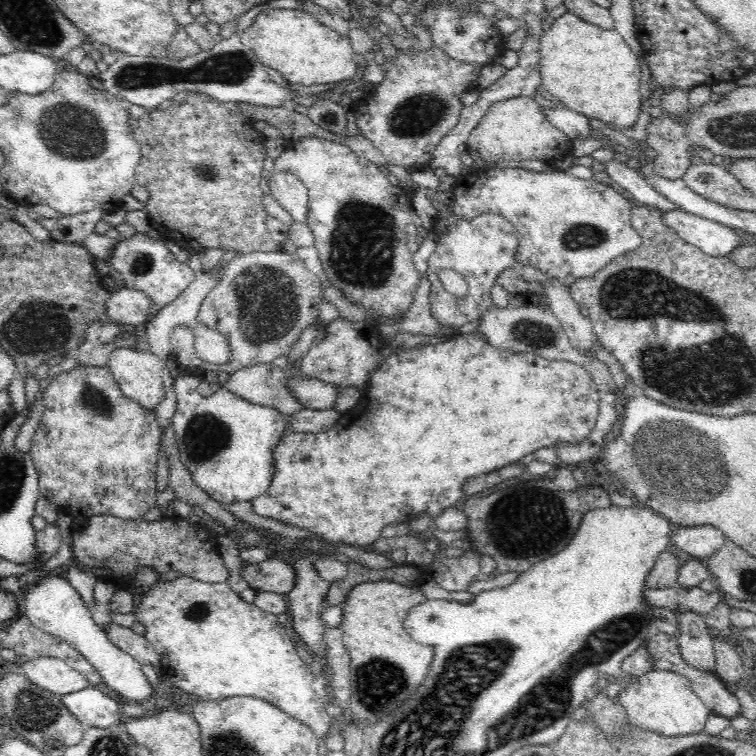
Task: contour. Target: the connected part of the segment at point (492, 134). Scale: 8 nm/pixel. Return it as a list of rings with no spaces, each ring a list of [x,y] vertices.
[[[518,96],[492,104],[472,130],[467,146],[469,150],[476,149],[484,161],[495,163],[532,159],[552,163],[552,160],[566,158],[573,152],[572,140],[548,121],[544,107],[540,107],[533,96]]]

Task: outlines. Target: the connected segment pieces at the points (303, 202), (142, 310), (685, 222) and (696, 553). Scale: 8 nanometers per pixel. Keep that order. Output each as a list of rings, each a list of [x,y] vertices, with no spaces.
[[[282,170],[273,172],[268,180],[272,195],[296,222],[308,222],[309,190],[304,183],[293,174]]]
[[[126,286],[111,294],[107,312],[112,322],[132,328],[144,326],[151,320],[152,300],[144,292]]]
[[[676,208],[669,211],[660,211],[659,213],[663,223],[675,230],[682,240],[701,248],[704,253],[710,256],[729,256],[730,252],[742,241],[733,227],[724,226],[714,220],[690,214],[685,210]]]
[[[698,525],[675,528],[672,543],[693,557],[705,559],[722,548],[725,538],[725,534],[712,525]]]

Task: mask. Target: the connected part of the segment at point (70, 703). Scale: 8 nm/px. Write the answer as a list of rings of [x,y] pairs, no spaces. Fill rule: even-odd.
[[[95,687],[61,695],[60,699],[85,728],[122,726],[122,704]]]

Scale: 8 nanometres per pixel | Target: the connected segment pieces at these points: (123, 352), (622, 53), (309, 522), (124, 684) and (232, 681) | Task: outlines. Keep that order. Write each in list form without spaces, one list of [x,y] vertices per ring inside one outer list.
[[[118,348],[110,356],[107,368],[121,394],[152,410],[162,402],[165,362],[152,352],[140,348]]]
[[[568,10],[555,19],[541,38],[539,69],[540,86],[564,107],[618,127],[634,126],[638,120],[643,103],[640,63],[615,28],[602,29]]]
[[[473,331],[468,335],[457,334],[447,338],[440,344],[428,344],[412,347],[410,349],[387,351],[380,362],[378,369],[372,372],[367,380],[365,389],[361,391],[358,404],[350,410],[341,413],[336,426],[318,433],[293,432],[284,436],[274,447],[274,467],[272,482],[264,494],[251,500],[254,514],[274,518],[282,524],[299,526],[310,532],[315,532],[319,538],[334,543],[346,543],[352,546],[366,546],[376,542],[381,537],[381,530],[394,524],[394,522],[409,522],[412,518],[427,514],[437,517],[445,508],[461,505],[463,501],[462,488],[467,479],[488,474],[503,466],[515,463],[528,453],[539,448],[568,442],[580,444],[588,440],[592,428],[595,428],[599,417],[599,390],[592,377],[586,373],[582,366],[557,360],[547,360],[530,352],[510,352],[492,346],[482,333]]]
[[[49,573],[37,585],[25,592],[21,613],[28,617],[34,626],[68,642],[71,647],[86,657],[88,663],[96,669],[101,681],[122,695],[125,702],[128,699],[137,703],[141,700],[152,700],[155,689],[142,673],[141,664],[127,652],[112,644],[106,630],[94,623],[88,606],[68,580],[63,580],[60,576],[48,575]]]
[[[186,575],[176,578],[175,580],[156,583],[147,592],[143,593],[143,596],[140,598],[140,602],[137,604],[137,607],[135,607],[135,620],[140,622],[146,629],[145,637],[155,648],[155,651],[160,655],[160,658],[162,658],[161,667],[166,668],[164,669],[164,672],[170,674],[172,682],[184,690],[184,692],[195,694],[197,700],[211,701],[226,699],[233,696],[260,697],[282,709],[286,715],[290,715],[294,717],[294,719],[300,720],[301,723],[308,725],[308,727],[316,733],[318,738],[326,736],[332,721],[334,721],[334,719],[328,715],[328,711],[324,709],[324,706],[328,704],[328,701],[332,702],[329,685],[330,678],[323,673],[320,673],[320,675],[311,673],[310,665],[302,662],[303,659],[298,656],[296,649],[294,649],[295,644],[292,642],[291,635],[287,634],[286,629],[284,629],[284,624],[278,621],[276,615],[260,610],[255,603],[244,602],[238,593],[232,591],[232,589],[228,587],[227,582],[201,582],[200,580],[195,580]]]

